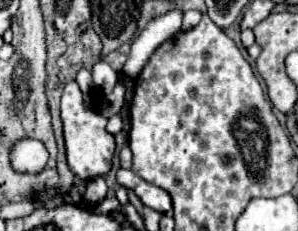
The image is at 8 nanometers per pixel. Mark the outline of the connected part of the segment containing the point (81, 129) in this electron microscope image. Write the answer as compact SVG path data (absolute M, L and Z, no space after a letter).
M70 82L62 94L62 122L64 122L64 140L66 140L66 154L68 166L80 180L92 180L96 176L108 174L114 158L114 136L106 132L106 118L100 114L98 108L100 96L94 94L94 106L84 108L82 92L76 82Z

